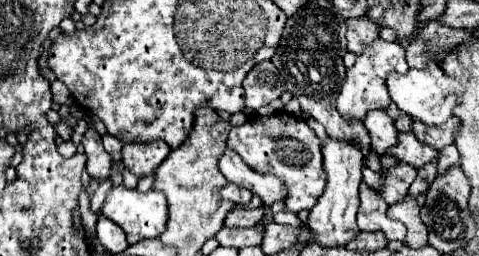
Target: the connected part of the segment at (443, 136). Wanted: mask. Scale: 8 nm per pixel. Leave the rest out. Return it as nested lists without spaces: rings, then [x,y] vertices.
[[[452,116],[452,118],[448,118],[448,120],[446,120],[444,124],[440,124],[440,126],[426,126],[424,122],[414,120],[414,122],[412,122],[412,130],[416,132],[416,136],[418,136],[424,144],[440,150],[440,148],[444,148],[444,146],[448,146],[448,144],[454,142],[454,132],[460,130],[460,120],[458,120],[456,116]]]

